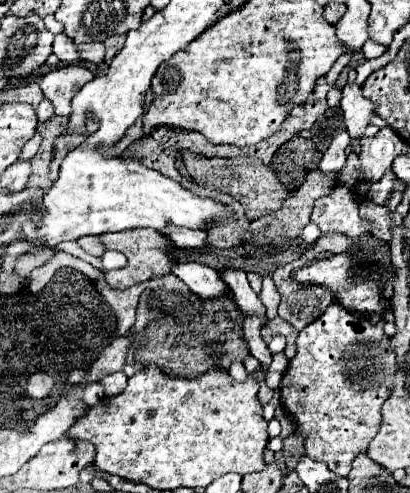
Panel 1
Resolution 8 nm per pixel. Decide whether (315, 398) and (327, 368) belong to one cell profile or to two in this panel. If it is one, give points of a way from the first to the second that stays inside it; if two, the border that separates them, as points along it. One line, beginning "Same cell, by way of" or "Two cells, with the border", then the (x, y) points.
Same cell, by way of (325, 383)

